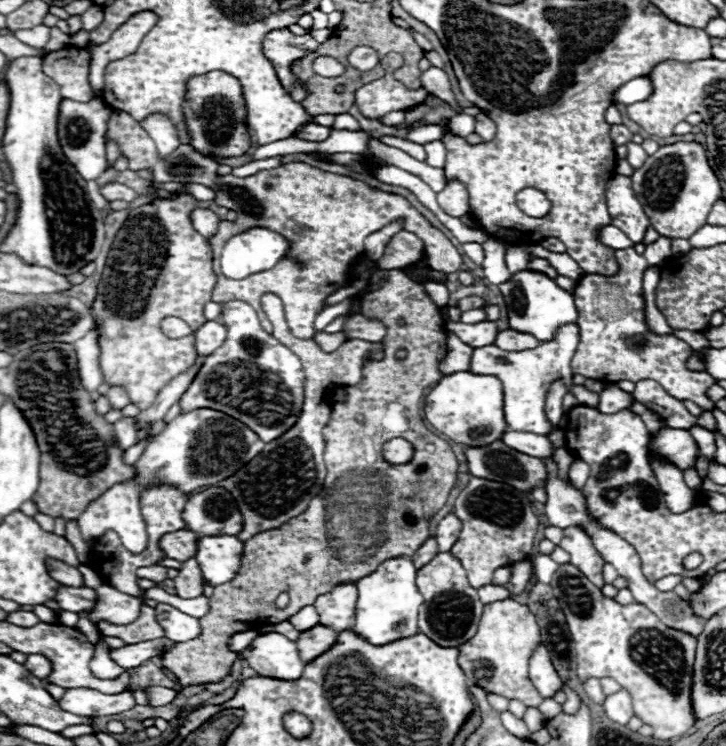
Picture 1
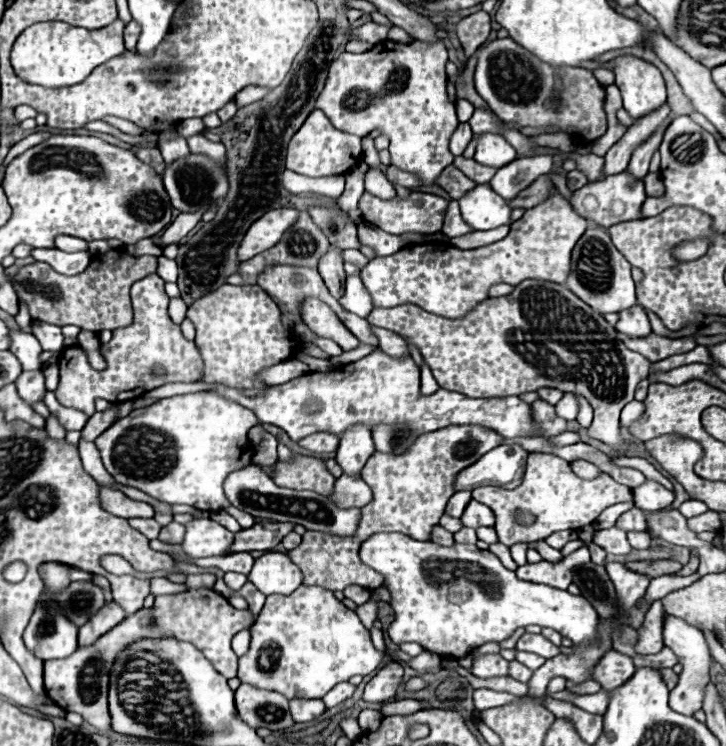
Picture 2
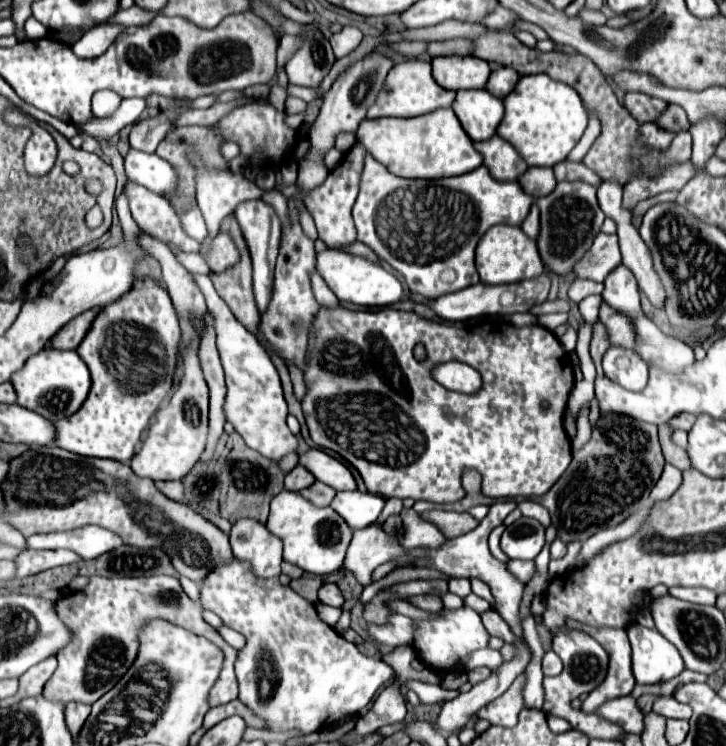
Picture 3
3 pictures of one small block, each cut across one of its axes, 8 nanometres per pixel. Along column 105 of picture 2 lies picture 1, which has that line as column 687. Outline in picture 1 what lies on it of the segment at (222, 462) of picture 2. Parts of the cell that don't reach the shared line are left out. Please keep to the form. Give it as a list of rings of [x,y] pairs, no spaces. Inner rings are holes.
[[[664,426],[656,436],[650,440],[650,450],[656,450],[660,456],[672,460],[682,470],[696,462],[698,446],[688,430],[676,430]]]

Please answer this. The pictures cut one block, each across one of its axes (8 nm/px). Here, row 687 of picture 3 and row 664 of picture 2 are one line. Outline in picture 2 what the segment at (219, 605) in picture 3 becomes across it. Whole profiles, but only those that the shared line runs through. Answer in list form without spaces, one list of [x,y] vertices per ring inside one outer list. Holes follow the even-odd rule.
[[[300,586],[286,598],[266,598],[260,618],[250,632],[250,650],[240,658],[238,666],[240,682],[278,692],[288,700],[324,698],[336,684],[356,674],[372,674],[386,658],[384,652],[374,648],[370,632],[362,626],[356,612],[336,600],[332,590],[318,586]]]

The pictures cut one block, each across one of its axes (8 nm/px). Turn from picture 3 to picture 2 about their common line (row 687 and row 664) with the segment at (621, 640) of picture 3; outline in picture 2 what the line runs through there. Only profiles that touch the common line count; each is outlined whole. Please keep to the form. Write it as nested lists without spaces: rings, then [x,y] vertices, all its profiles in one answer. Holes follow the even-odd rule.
[[[610,652],[602,662],[598,662],[598,668],[594,668],[594,680],[604,688],[604,690],[614,690],[622,686],[632,674],[634,674],[634,662],[630,656],[620,654],[620,652]]]

